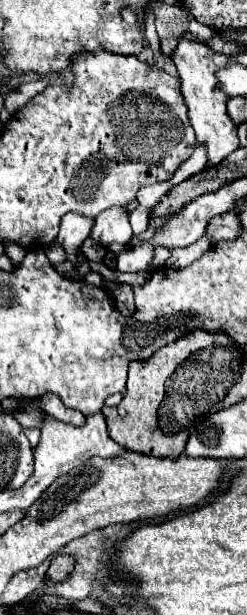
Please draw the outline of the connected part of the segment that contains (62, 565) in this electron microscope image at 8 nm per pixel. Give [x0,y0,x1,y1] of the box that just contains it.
[49,555,75,581]

